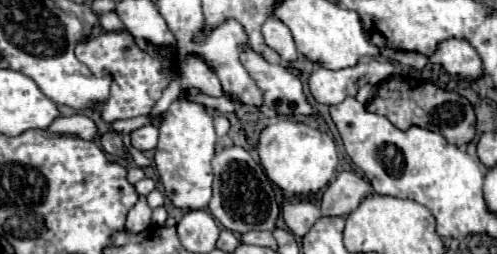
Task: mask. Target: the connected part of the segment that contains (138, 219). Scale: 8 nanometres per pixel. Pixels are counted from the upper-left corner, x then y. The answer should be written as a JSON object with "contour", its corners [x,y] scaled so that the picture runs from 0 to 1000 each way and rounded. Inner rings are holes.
{"contour":[[[284,772],[280,795],[260,827],[252,898],[264,913],[288,913],[296,906],[296,890],[304,890],[304,819],[296,811],[296,787]]]}

